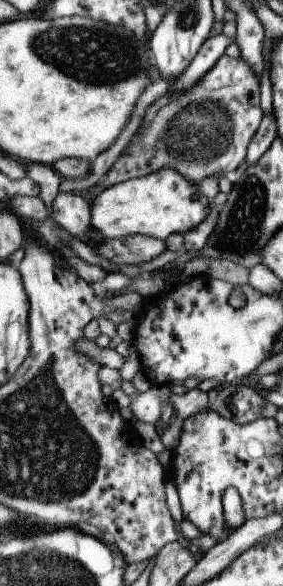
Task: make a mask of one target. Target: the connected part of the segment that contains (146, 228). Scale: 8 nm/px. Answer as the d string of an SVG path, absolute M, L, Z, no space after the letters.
M160 169L152 175L137 177L106 186L92 201L90 225L104 239L146 235L166 239L172 233L184 233L206 219L212 201L200 193L198 183L190 183L178 171Z

